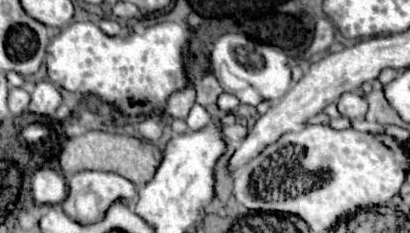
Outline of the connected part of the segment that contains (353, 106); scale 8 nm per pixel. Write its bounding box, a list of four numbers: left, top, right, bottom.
[338,93,368,119]

